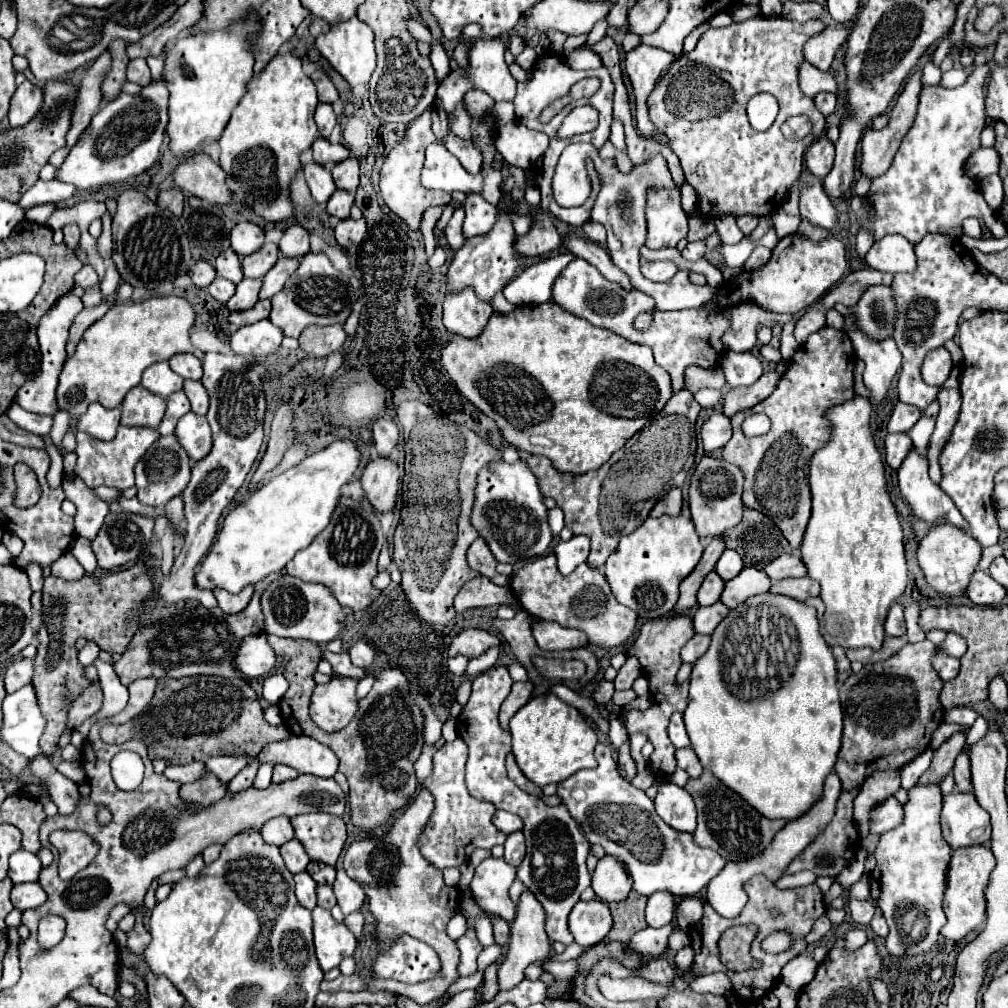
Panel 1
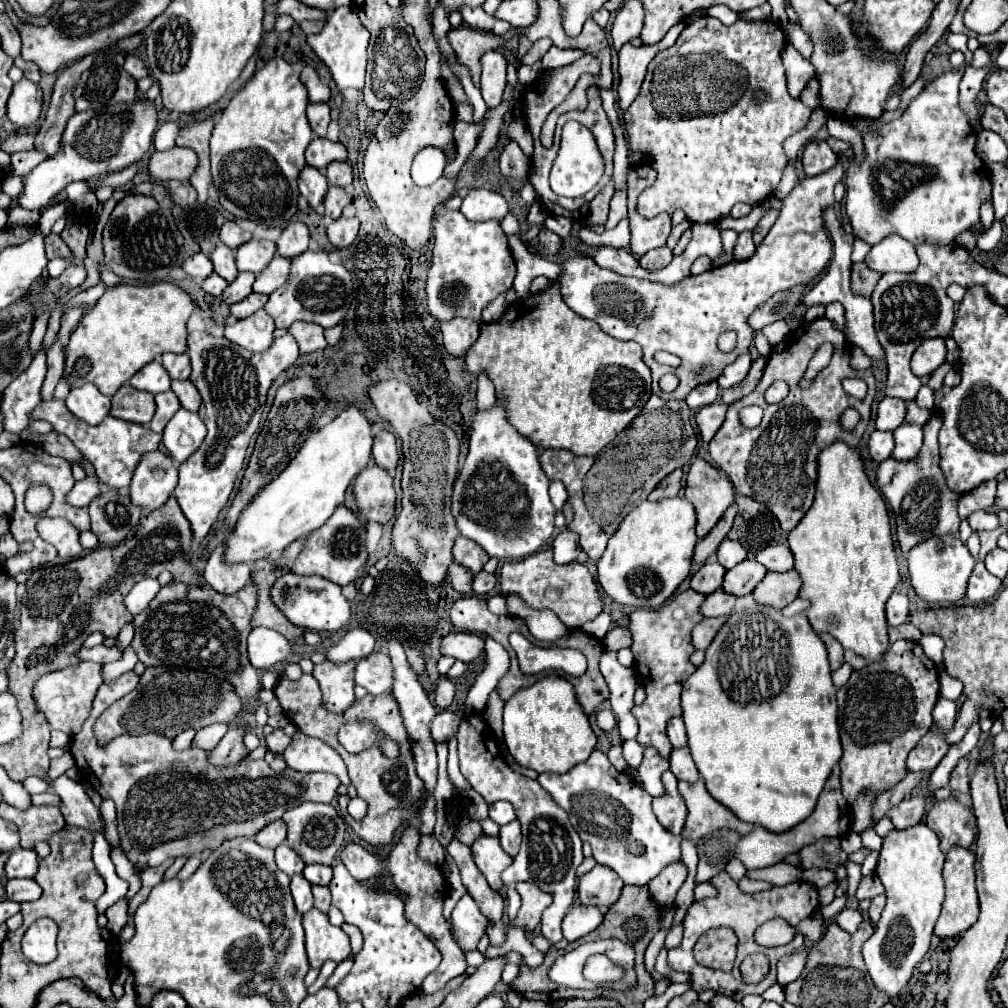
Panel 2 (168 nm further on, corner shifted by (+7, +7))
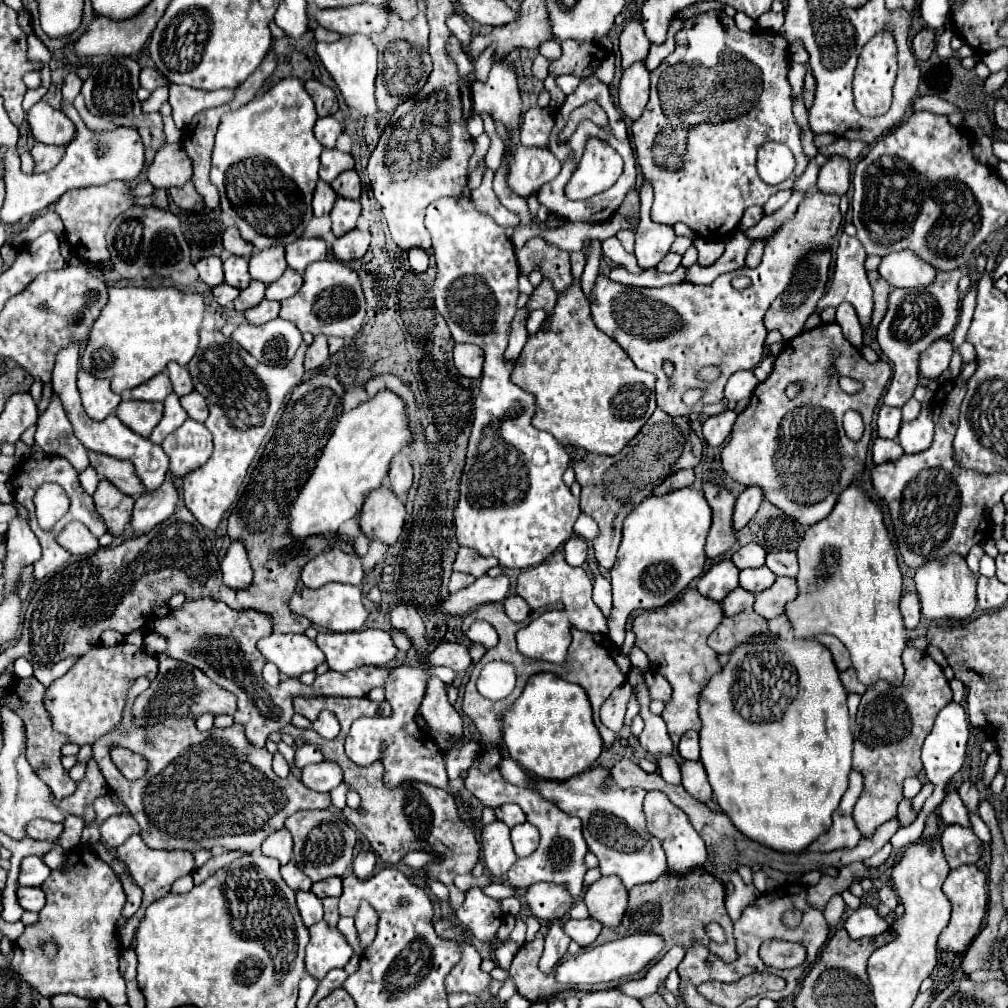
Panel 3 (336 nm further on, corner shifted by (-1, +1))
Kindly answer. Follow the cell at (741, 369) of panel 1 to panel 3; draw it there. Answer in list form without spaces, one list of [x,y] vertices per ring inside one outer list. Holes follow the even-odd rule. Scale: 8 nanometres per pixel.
[[[737,371],[733,373],[733,377],[729,377],[727,385],[725,385],[725,399],[729,401],[741,401],[741,399],[749,399],[757,387],[757,377],[753,375],[753,371]]]

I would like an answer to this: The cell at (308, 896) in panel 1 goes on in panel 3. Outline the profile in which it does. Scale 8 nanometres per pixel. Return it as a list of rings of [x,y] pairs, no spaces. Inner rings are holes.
[[[297,891],[297,907],[299,907],[303,923],[307,927],[311,927],[313,923],[323,919],[321,899],[315,893],[311,893],[311,891]]]

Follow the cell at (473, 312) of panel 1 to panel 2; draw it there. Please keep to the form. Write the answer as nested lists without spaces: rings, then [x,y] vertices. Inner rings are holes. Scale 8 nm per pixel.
[[[453,319],[449,323],[441,323],[441,333],[443,333],[445,351],[461,359],[465,357],[467,349],[477,341],[479,327],[477,323],[469,323],[467,319]]]

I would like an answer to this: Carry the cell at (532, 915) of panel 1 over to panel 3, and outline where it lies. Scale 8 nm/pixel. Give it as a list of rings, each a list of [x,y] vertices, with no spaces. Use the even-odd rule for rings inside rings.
[[[535,883],[527,889],[527,905],[537,919],[555,921],[573,907],[573,899],[561,885]]]

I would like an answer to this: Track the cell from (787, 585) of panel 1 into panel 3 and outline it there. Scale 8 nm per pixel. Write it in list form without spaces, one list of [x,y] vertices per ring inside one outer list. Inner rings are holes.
[[[777,577],[777,581],[755,597],[755,611],[765,619],[785,615],[785,605],[797,597],[797,581],[791,577]]]

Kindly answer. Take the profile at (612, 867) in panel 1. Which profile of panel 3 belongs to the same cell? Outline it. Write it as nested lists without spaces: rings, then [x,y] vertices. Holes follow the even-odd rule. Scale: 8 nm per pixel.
[[[601,877],[585,891],[585,905],[589,915],[607,927],[621,923],[627,909],[627,889],[619,877]]]

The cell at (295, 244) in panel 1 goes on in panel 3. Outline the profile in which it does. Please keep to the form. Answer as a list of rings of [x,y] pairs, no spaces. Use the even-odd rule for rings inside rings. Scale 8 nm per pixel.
[[[299,237],[297,241],[285,247],[285,257],[291,269],[295,269],[297,273],[303,273],[309,263],[315,263],[327,257],[327,247],[325,247],[325,241],[319,237],[311,237],[311,239]]]

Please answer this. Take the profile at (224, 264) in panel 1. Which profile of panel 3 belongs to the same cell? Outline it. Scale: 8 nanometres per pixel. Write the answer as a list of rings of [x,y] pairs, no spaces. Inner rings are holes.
[[[229,255],[223,261],[223,271],[225,271],[225,283],[237,287],[237,289],[245,289],[251,281],[249,271],[247,271],[247,259],[245,257],[237,257],[237,255]]]

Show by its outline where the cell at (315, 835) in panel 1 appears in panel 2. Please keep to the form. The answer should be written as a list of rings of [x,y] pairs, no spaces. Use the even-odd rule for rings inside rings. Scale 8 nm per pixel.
[[[305,801],[305,803],[285,811],[283,821],[287,823],[287,845],[303,859],[305,865],[309,865],[309,863],[331,865],[335,861],[335,855],[343,847],[343,837],[345,837],[347,823],[337,813],[337,809],[333,805]]]

